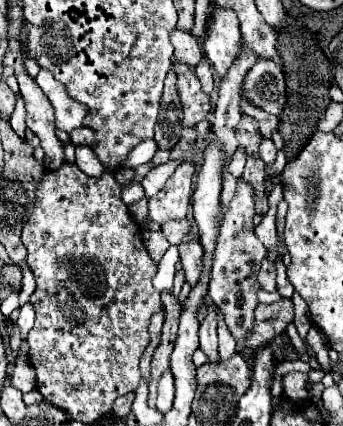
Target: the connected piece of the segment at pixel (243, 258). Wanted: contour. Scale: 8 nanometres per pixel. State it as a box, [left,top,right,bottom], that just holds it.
[210,179,266,351]

